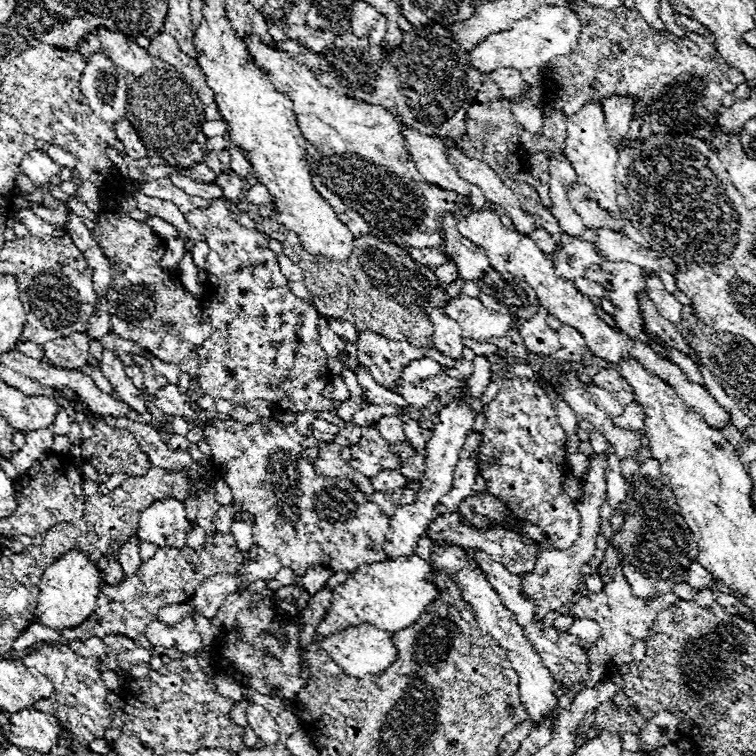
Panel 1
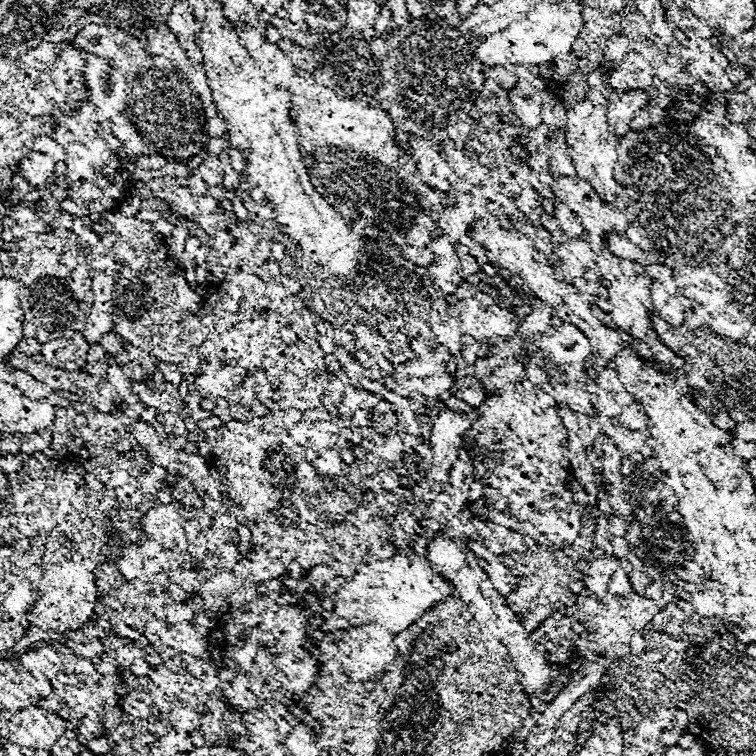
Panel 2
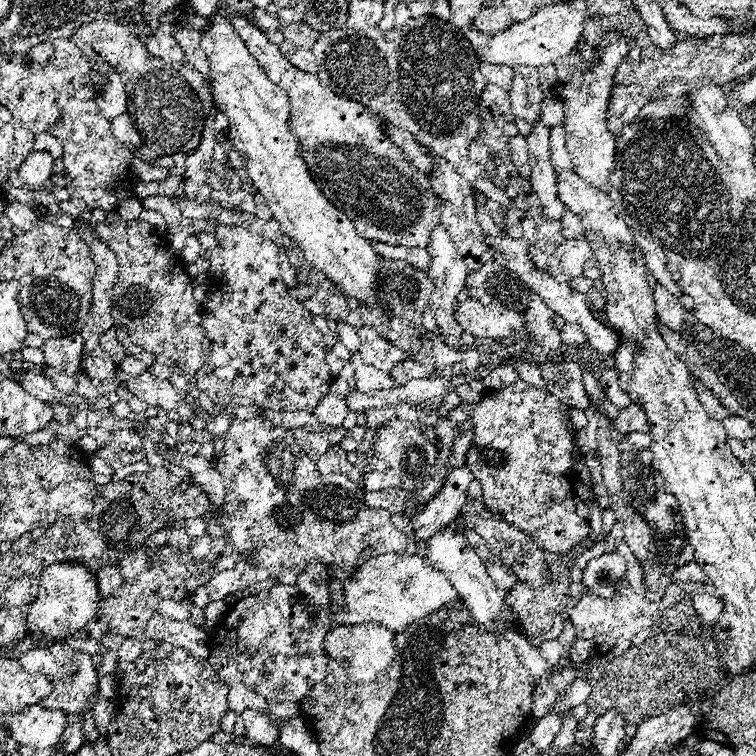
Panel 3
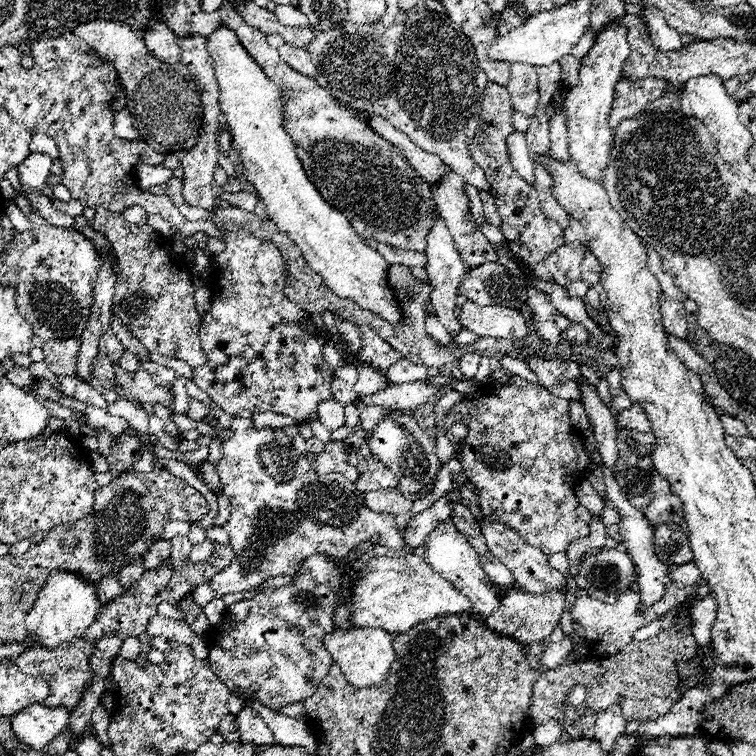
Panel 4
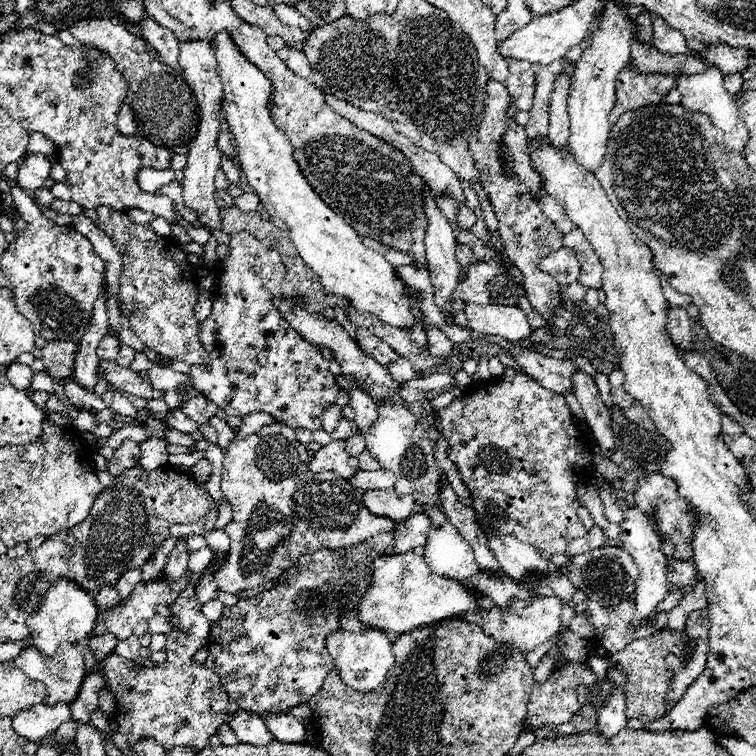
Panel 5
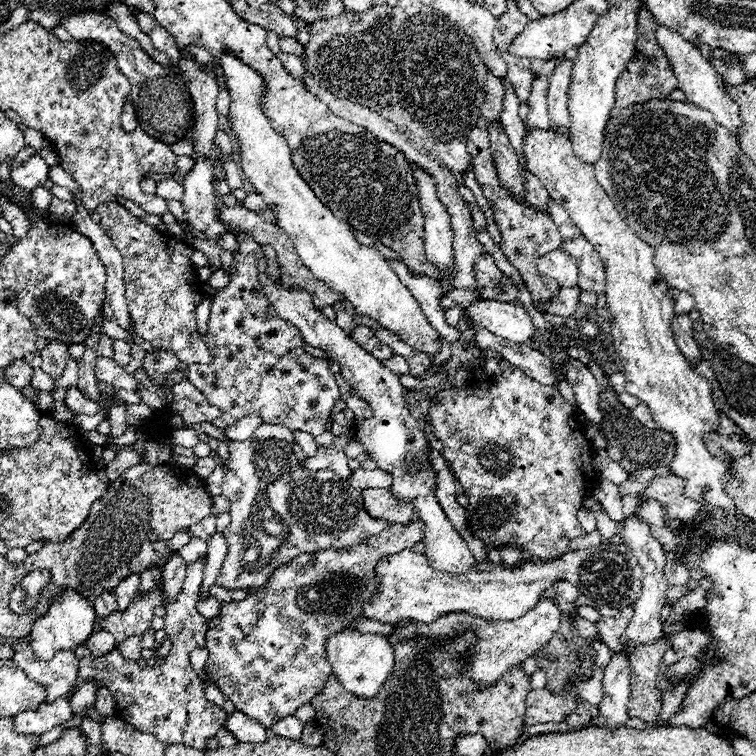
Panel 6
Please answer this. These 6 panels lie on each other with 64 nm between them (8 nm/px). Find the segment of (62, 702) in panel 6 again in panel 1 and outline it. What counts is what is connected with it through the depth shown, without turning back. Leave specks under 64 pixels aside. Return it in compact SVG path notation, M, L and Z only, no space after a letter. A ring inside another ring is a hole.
M26 708L10 716L10 736L8 740L18 748L32 748L48 754L62 734L60 722L44 712Z

